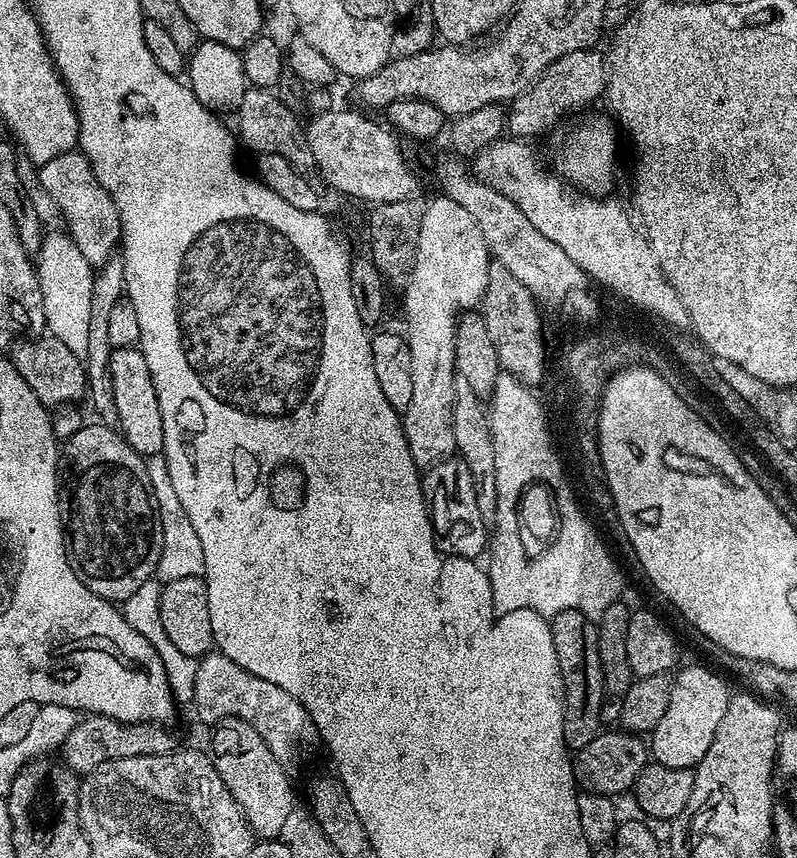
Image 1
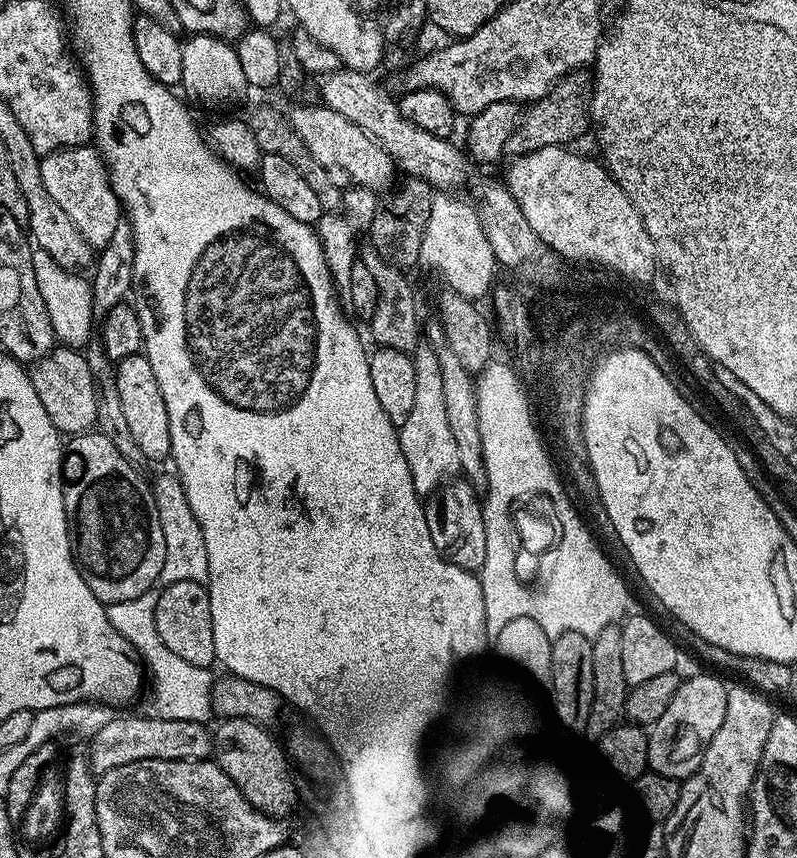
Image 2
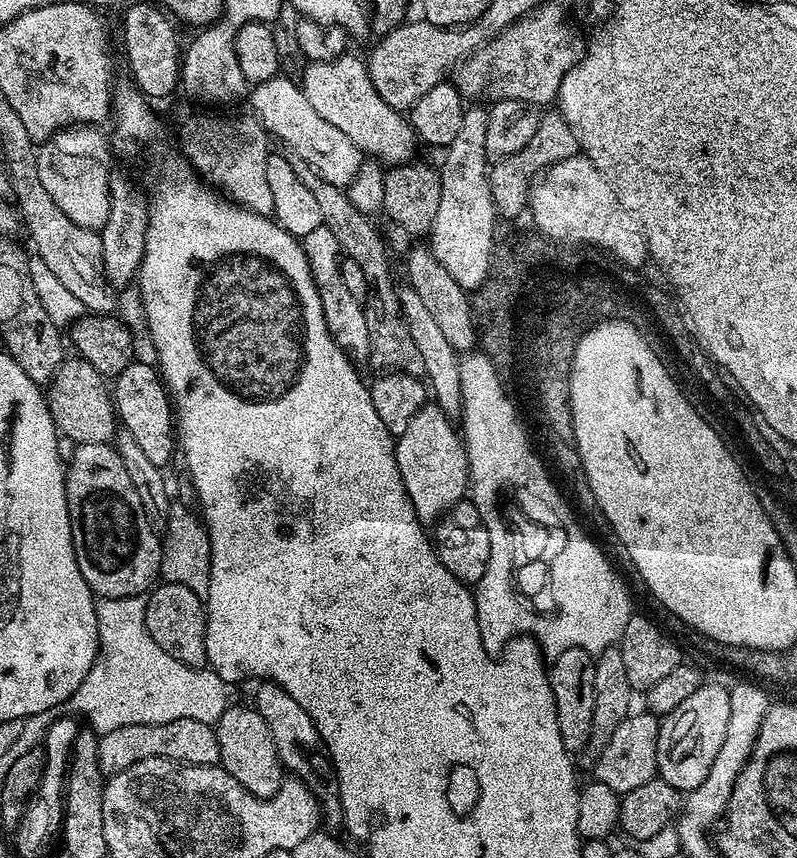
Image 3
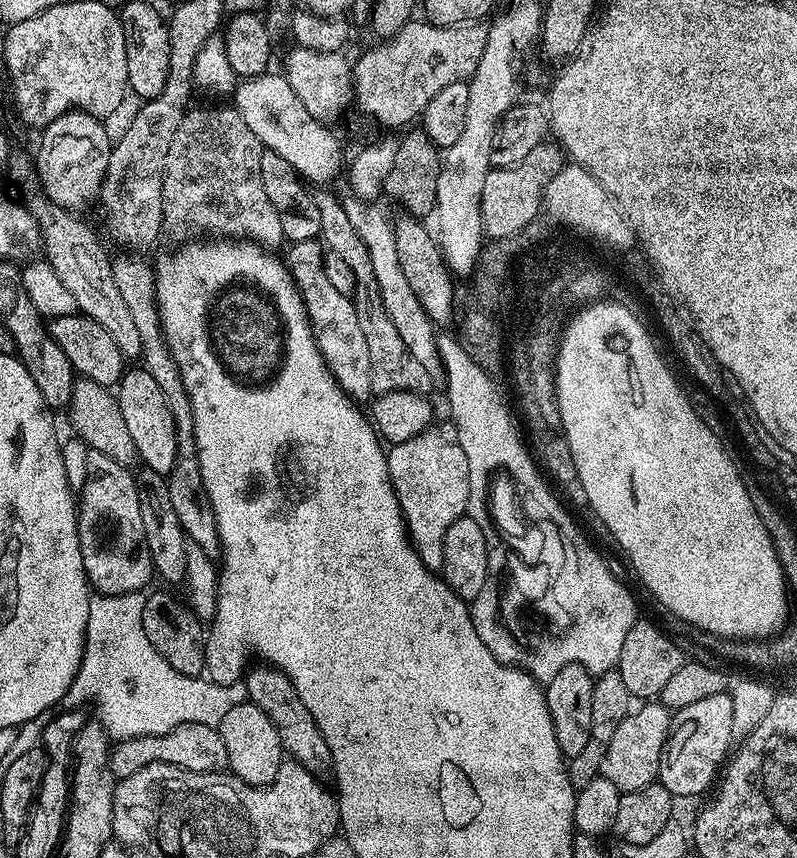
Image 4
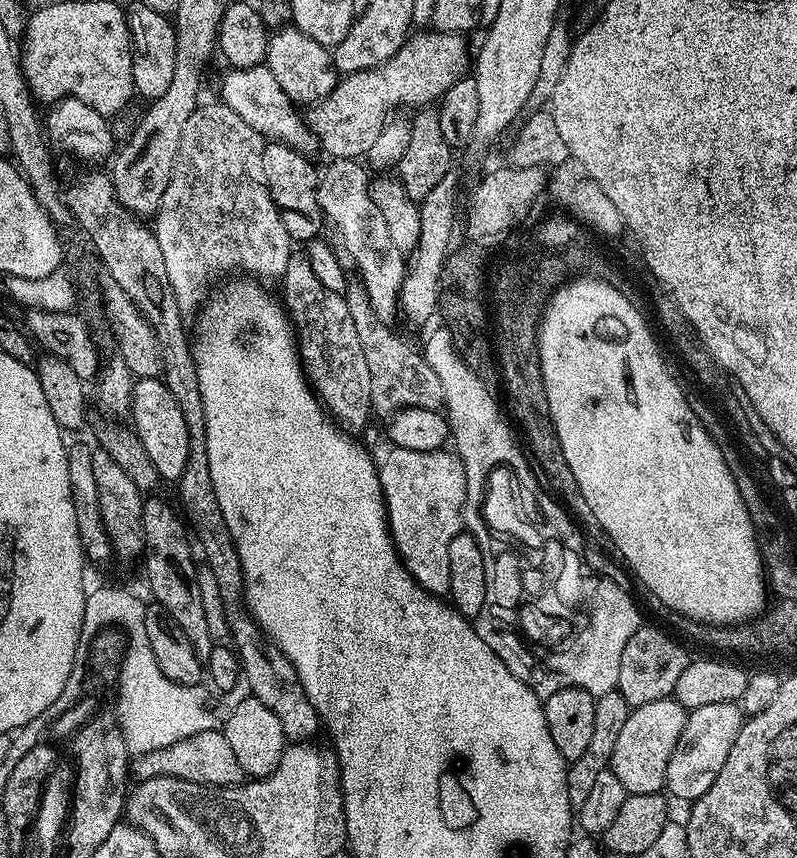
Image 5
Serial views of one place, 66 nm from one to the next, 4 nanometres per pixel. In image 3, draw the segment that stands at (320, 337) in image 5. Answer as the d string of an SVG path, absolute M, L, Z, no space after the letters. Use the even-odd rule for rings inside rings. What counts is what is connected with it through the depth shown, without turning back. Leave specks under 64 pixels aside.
M322 222L318 226L318 230L310 230L310 234L303 236L302 243L310 266L310 274L314 278L314 286L318 290L318 298L322 304L322 314L330 334L336 340L337 346L343 348L352 357L353 361L367 361L370 356L368 351L370 330L366 330L364 304L359 300L355 300L346 291L345 284L342 283L342 270L340 269L342 253L338 238L334 238L332 231Z

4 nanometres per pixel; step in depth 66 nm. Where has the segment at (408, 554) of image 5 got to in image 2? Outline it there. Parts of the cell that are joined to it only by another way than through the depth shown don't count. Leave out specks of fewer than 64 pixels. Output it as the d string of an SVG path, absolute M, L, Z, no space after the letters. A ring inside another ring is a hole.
M417 347L414 353L414 406L410 414L406 414L406 422L399 425L400 445L402 454L406 456L406 466L410 468L410 478L414 482L414 490L422 498L427 498L440 487L441 484L453 479L460 472L458 462L458 446L454 443L454 434L450 430L450 422L446 419L446 404L442 394L442 370L440 358L435 351Z

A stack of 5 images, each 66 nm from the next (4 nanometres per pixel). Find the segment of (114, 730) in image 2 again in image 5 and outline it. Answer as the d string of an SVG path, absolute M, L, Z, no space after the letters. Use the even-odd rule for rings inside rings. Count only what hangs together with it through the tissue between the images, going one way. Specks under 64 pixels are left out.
M211 728L190 734L174 746L148 752L145 756L136 756L131 761L130 772L137 781L149 780L151 776L173 776L186 782L198 782L209 786L236 786L245 779L242 766L234 754L230 742L226 742L223 731Z

